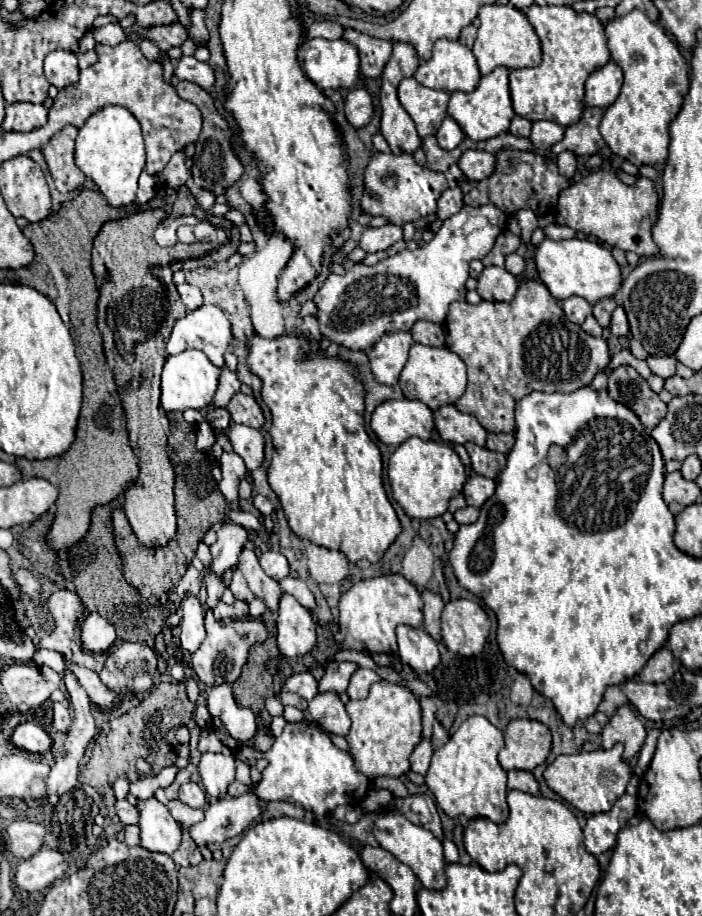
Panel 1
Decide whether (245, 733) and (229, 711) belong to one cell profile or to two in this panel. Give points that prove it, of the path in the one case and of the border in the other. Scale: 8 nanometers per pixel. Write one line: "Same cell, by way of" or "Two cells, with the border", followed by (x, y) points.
Same cell, by way of (237, 723)

